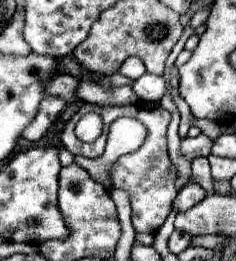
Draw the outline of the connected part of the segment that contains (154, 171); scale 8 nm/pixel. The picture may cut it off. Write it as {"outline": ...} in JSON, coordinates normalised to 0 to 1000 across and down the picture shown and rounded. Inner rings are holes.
{"outline":[[[347,398],[339,421],[280,467],[271,498],[263,498],[263,552],[280,575],[305,575],[305,590],[347,590],[347,598],[373,598],[373,605],[415,605],[432,598],[441,582],[441,552],[449,552],[449,506],[458,506],[458,483],[500,452],[500,444],[568,444],[585,452],[619,490],[627,490],[627,529],[619,544],[559,590],[534,590],[517,605],[500,605],[475,636],[475,713],[483,720],[508,720],[525,736],[551,743],[551,789],[559,789],[559,858],[568,858],[568,881],[576,889],[627,889],[627,897],[653,897],[703,843],[703,828],[720,820],[729,805],[729,766],[746,759],[754,728],[746,728],[746,690],[754,690],[754,667],[729,667],[729,621],[712,605],[712,582],[703,582],[703,498],[712,498],[712,475],[720,475],[720,429],[695,421],[695,414],[644,414],[644,421],[619,421],[602,406],[475,406],[475,414],[415,414],[398,398]],[[373,429],[407,429],[432,444],[441,460],[441,498],[432,498],[432,521],[381,552],[356,552],[322,529],[314,513],[314,483],[322,467],[339,460],[347,437],[373,437]]]}

